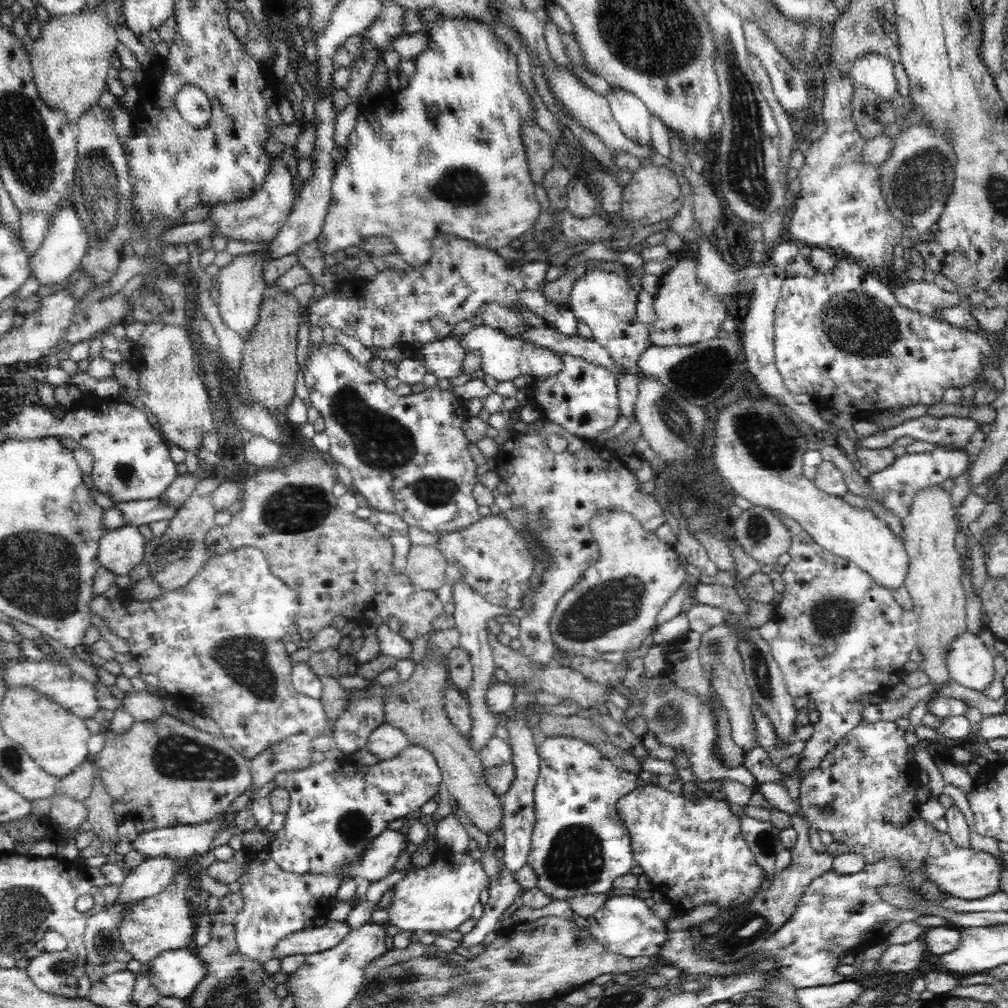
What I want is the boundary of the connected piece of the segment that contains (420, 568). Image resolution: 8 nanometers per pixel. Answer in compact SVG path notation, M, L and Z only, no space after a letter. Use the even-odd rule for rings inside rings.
M412 545L404 572L412 586L419 590L436 591L446 582L446 567L450 564L436 547Z

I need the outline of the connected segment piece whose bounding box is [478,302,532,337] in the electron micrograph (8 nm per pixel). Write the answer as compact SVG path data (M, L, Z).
M494 302L484 304L478 315L483 318L484 325L510 333L512 337L522 337L523 333L532 327L516 310L504 308Z

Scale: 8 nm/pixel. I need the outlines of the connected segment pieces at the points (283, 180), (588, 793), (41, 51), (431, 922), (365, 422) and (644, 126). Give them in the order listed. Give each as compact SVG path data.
M284 153L281 156L273 156L270 174L250 197L245 198L243 201L210 206L208 217L214 221L212 238L215 234L222 234L228 240L236 239L245 242L269 243L274 240L278 231L284 226L298 198L298 193L296 193L296 184L298 182L294 182L294 174L288 169L286 163L287 157Z
M546 737L538 746L537 753L540 757L539 774L534 786L537 818L527 861L536 872L536 888L540 888L542 894L548 894L550 900L559 901L584 894L608 893L613 889L616 878L629 874L636 863L628 830L618 815L617 802L639 785L638 775L617 767L593 744L580 742L577 738Z
M84 7L74 16L50 15L48 21L42 23L41 33L29 54L32 80L40 100L48 108L64 113L65 124L75 128L79 118L98 102L100 94L107 89L106 74L112 65L118 39L114 25L98 7L93 10Z
M453 854L436 858L428 868L410 868L406 876L396 884L394 900L390 904L387 922L402 932L444 932L456 930L464 920L470 918L472 904L479 902L480 894L488 887L489 877L481 860L464 854Z
M323 343L317 350L310 346L303 373L312 407L324 418L330 442L328 454L350 471L361 501L374 512L396 513L408 526L418 526L436 534L467 529L478 522L481 519L479 505L472 493L480 484L476 476L479 466L470 455L469 441L463 431L465 420L470 416L465 408L466 401L457 398L442 383L418 394L398 396L394 390L386 388L385 382L376 378L368 367L359 364L351 352L338 343Z
M611 90L606 96L622 133L633 142L647 145L651 141L650 119L645 102L628 91Z

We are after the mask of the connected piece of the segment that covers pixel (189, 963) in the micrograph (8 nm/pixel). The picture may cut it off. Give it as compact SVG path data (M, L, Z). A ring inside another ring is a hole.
M188 948L164 952L144 970L150 973L150 981L160 996L186 1001L207 973L205 963Z

